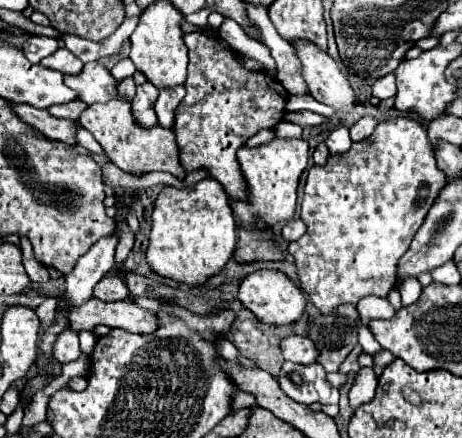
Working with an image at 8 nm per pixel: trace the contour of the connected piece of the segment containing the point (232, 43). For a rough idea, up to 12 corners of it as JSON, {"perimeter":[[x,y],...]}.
{"perimeter":[[234,20],[220,26],[222,40],[248,58],[260,60],[266,70],[276,62],[270,50],[254,42]]}

